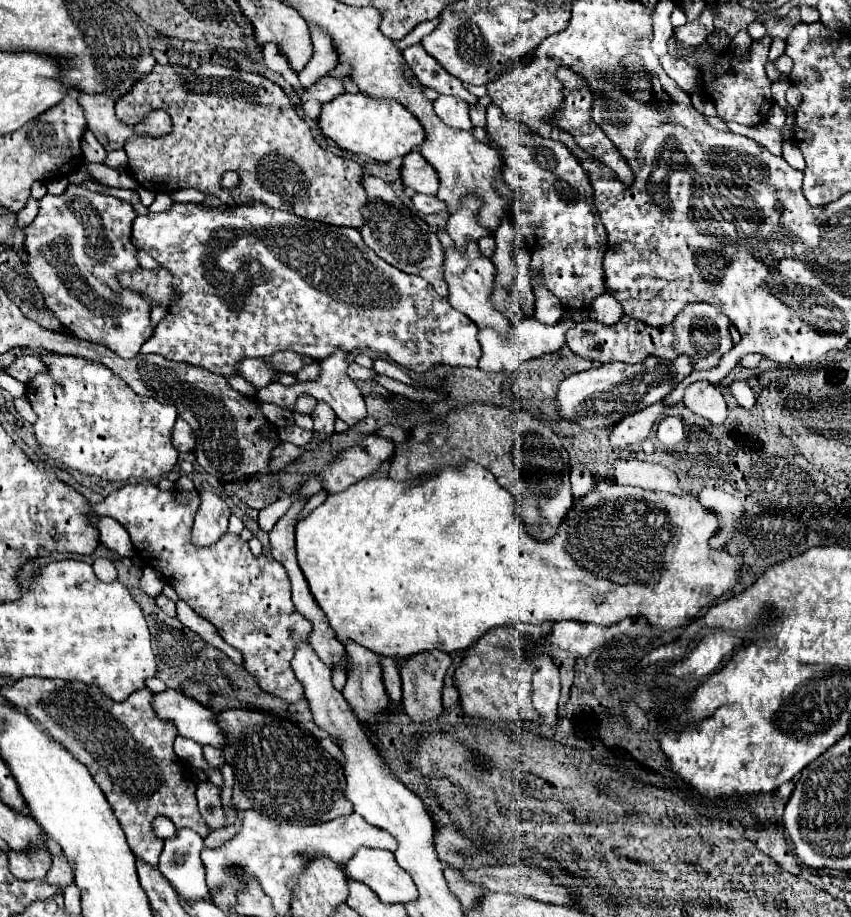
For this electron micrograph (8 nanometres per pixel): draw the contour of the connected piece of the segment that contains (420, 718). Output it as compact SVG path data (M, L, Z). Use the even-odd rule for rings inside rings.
M421 652L403 662L401 666L403 710L407 712L407 716L411 716L413 722L429 722L443 714L441 690L443 690L443 678L449 666L451 666L451 656L445 652Z

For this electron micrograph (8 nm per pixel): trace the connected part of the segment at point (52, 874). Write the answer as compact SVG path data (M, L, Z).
M55 854L53 856L53 866L47 874L47 882L57 886L59 892L63 892L63 888L67 888L69 884L73 884L73 872L71 872L71 864L67 864L67 858L63 854Z

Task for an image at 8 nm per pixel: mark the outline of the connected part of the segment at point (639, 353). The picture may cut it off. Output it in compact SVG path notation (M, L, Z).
M699 302L689 304L673 324L653 328L639 320L633 320L631 316L623 316L617 324L605 326L597 320L583 320L583 324L575 324L571 330L567 330L567 346L575 356L581 356L585 360L607 364L607 362L625 362L625 364L639 364L647 360L649 356L655 356L663 362L675 362L679 356L687 356L691 360L693 370L711 370L719 366L719 360L733 348L733 342L729 340L729 328L731 322L719 308Z

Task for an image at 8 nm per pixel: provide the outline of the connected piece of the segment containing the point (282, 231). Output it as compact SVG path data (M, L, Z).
M249 202L249 204L239 204L239 206L229 206L229 208L209 208L205 204L173 204L169 210L159 212L159 214L147 214L147 216L137 216L133 222L133 244L139 250L145 250L149 256L153 256L163 268L167 268L173 274L173 284L175 284L175 294L179 300L175 302L175 308L169 308L167 316L157 324L155 334L143 344L141 352L155 352L161 354L169 360L175 362L185 362L191 366L201 366L209 372L221 374L221 376L237 376L237 364L245 358L267 358L273 352L279 350L291 350L301 356L309 356L313 360L325 360L327 356L333 354L335 348L341 348L343 352L353 352L353 350L371 350L379 354L381 358L387 358L403 368L409 368L413 372L427 372L433 366L467 366L475 368L479 358L481 358L481 346L477 342L477 324L471 322L467 316L461 312L453 310L449 300L439 296L429 282L425 282L419 276L405 274L385 260L381 260L361 238L357 228L343 228L343 226L329 226L323 222L307 220L301 216L295 216L291 212L281 212L263 206L261 202Z

